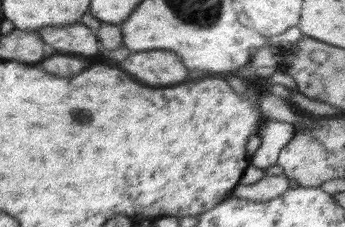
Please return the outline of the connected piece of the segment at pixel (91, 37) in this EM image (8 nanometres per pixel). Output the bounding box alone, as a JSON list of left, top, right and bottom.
[36,22,101,57]

